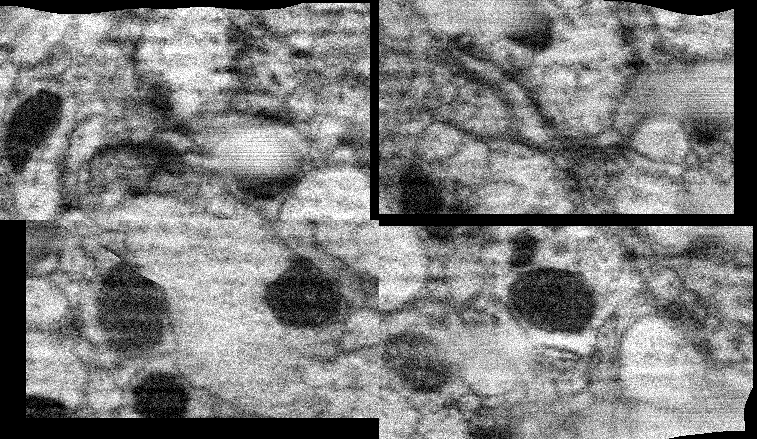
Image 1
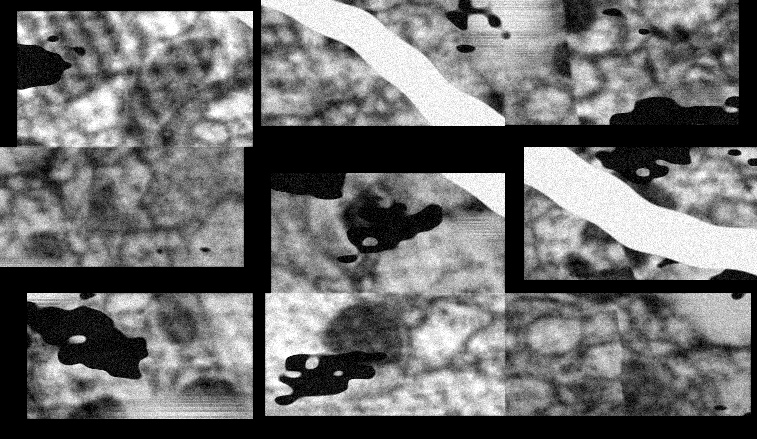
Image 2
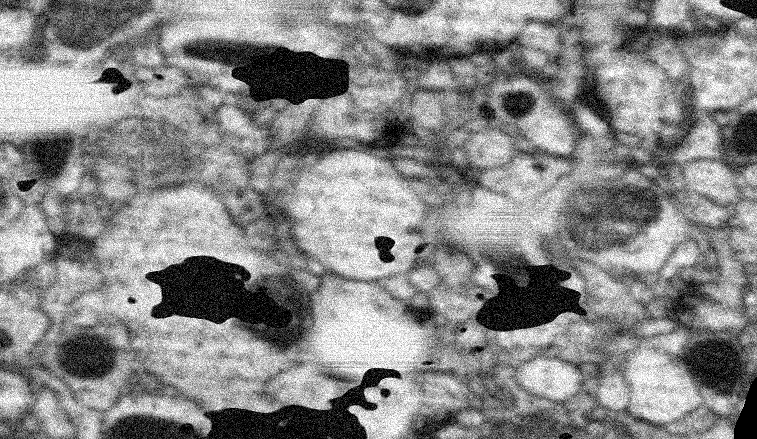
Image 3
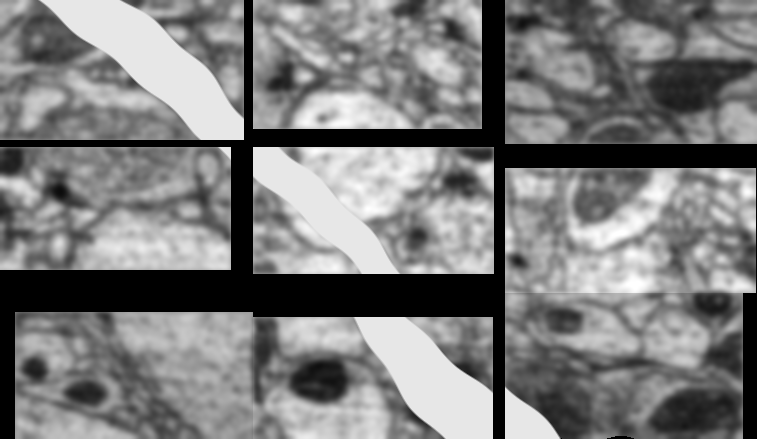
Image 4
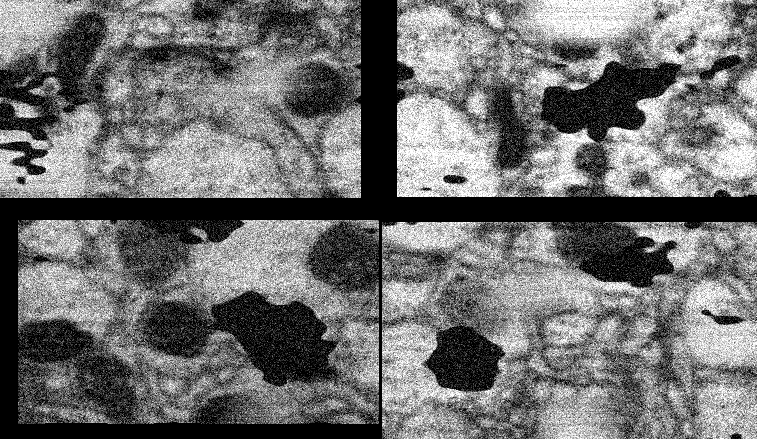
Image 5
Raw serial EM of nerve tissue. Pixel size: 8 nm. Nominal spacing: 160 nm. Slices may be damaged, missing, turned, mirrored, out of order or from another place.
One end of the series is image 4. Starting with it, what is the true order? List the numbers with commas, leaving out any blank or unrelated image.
4, 3, 2, 5, 1

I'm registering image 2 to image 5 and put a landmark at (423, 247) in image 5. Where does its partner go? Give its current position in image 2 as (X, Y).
(450, 296)

